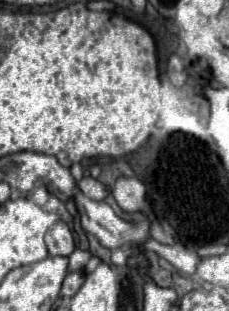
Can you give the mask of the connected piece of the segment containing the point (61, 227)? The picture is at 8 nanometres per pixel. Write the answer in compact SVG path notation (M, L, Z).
M56 221L48 231L46 231L46 247L50 255L70 255L74 251L74 239L72 231L64 221Z

